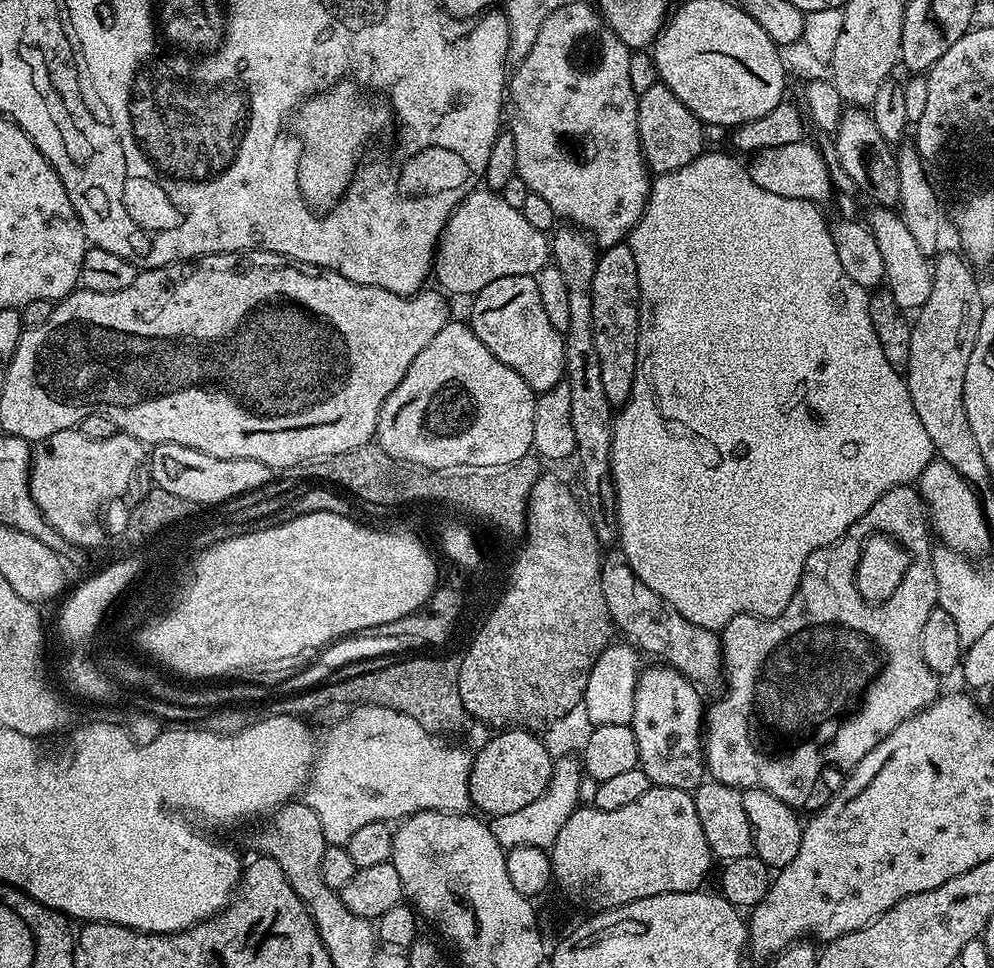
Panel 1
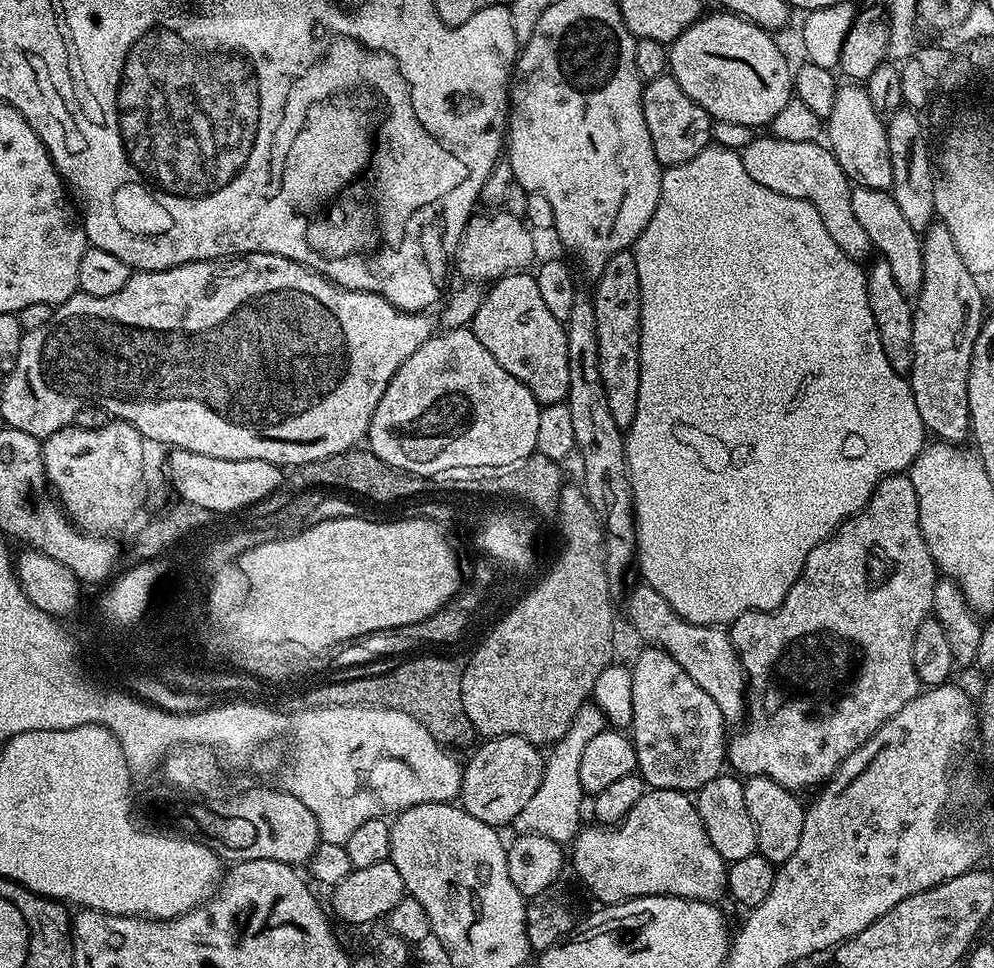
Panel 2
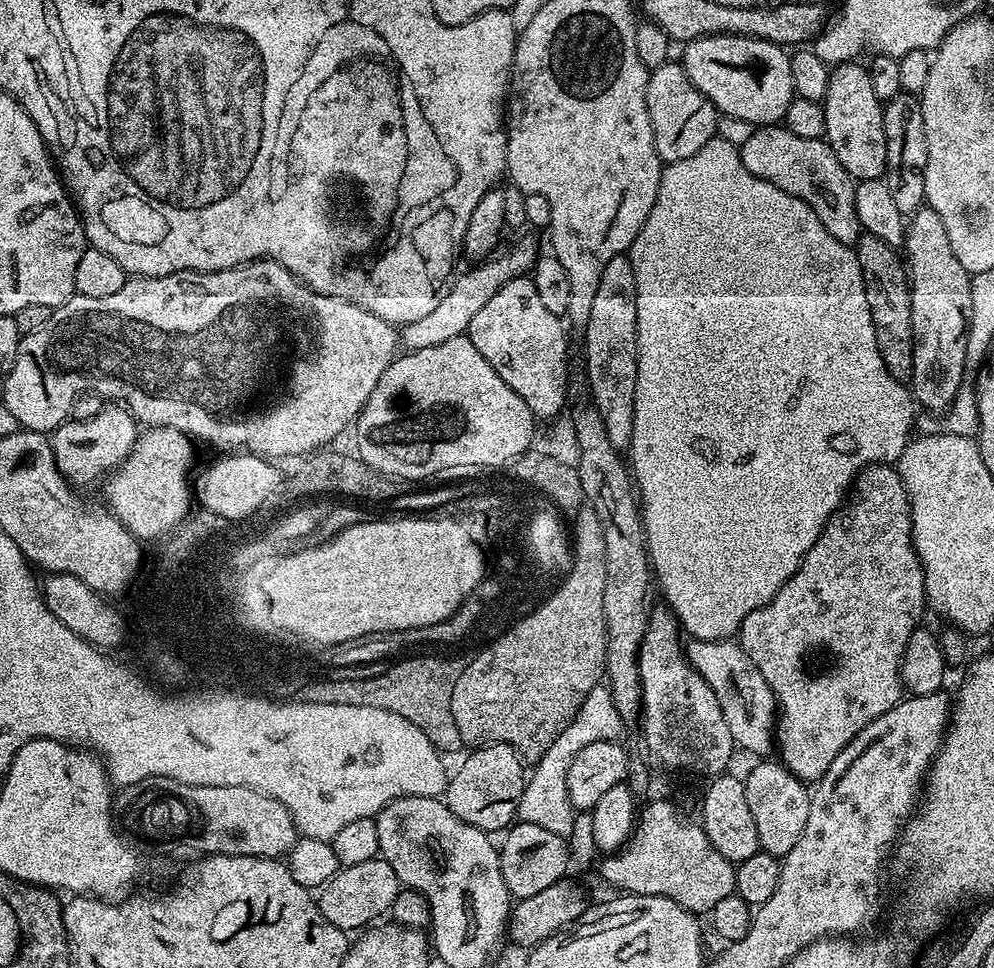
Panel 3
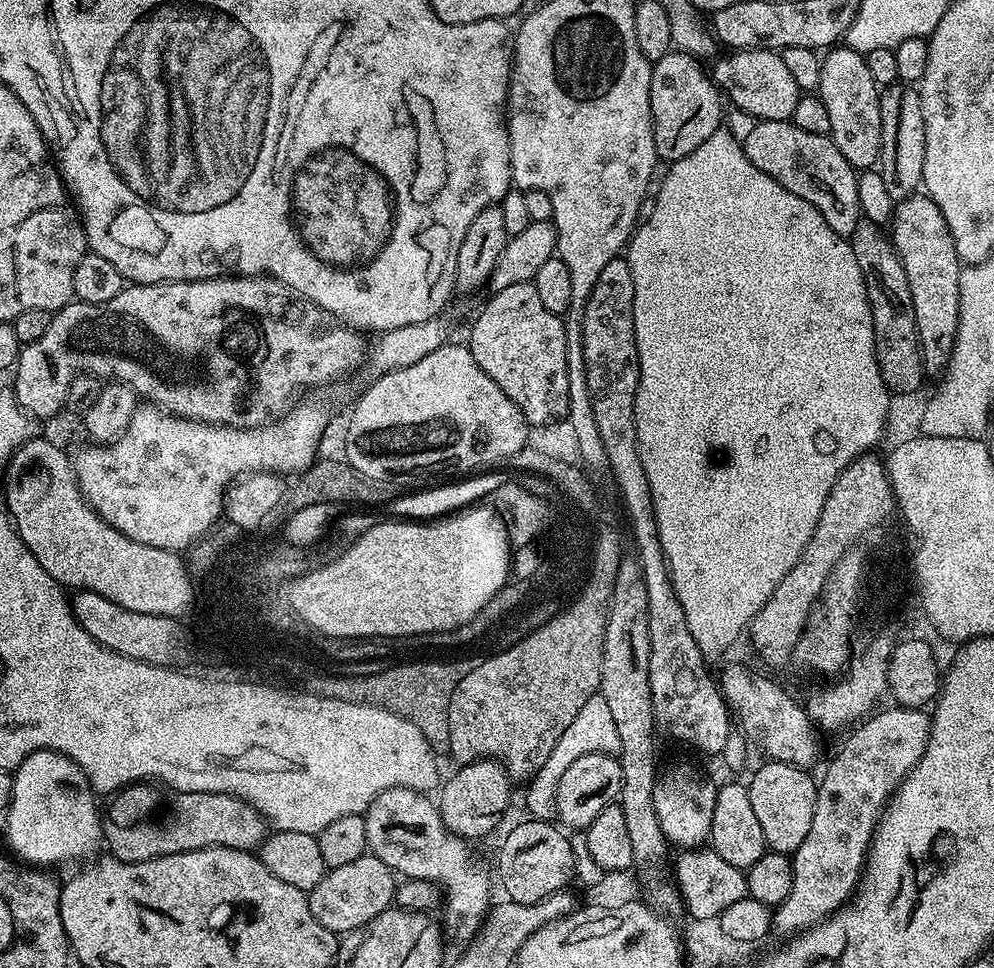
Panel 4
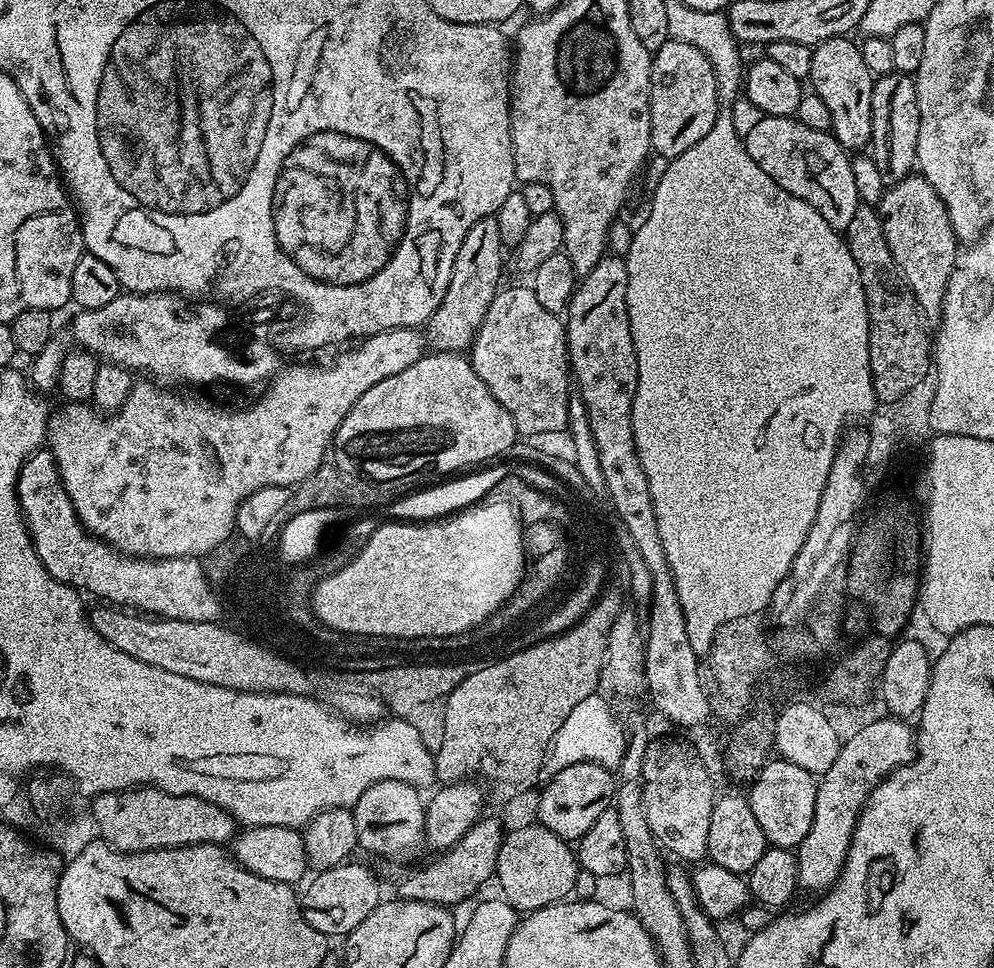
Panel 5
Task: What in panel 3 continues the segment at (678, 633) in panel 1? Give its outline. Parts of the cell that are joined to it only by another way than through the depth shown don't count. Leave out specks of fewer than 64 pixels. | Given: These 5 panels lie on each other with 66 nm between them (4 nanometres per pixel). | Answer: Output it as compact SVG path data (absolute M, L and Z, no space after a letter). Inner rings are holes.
M735 639L726 640L693 640L686 644L688 660L702 678L714 690L718 706L722 706L722 718L730 726L730 734L737 745L748 752L768 754L774 748L774 729L778 723L776 696L772 687L762 678L754 662L744 653Z

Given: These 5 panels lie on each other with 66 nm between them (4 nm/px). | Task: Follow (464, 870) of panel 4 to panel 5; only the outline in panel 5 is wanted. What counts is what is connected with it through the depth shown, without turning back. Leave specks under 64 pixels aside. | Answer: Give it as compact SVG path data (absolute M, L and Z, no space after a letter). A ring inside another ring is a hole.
M383 780L371 784L350 809L358 830L359 847L376 856L400 856L403 852L410 851L419 840L423 841L426 836L426 804L423 799L420 801L420 796L418 789L406 782Z

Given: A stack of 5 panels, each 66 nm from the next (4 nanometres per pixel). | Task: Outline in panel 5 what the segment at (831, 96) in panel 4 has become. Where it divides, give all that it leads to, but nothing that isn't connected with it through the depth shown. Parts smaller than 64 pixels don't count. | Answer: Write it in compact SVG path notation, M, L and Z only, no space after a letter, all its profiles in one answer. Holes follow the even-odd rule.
M835 36L826 42L815 45L812 48L812 61L810 62L810 74L808 80L812 84L811 91L830 109L832 119L832 135L845 150L864 150L872 143L872 81L874 77L870 70L866 70L866 62L860 53L860 45L848 36Z

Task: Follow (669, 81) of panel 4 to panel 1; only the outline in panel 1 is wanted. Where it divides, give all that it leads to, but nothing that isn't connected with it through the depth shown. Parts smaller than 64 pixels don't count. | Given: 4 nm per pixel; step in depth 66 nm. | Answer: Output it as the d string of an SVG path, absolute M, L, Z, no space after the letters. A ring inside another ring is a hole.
M656 83L638 97L638 134L644 148L644 161L652 174L673 172L698 158L705 151L704 124L664 84Z

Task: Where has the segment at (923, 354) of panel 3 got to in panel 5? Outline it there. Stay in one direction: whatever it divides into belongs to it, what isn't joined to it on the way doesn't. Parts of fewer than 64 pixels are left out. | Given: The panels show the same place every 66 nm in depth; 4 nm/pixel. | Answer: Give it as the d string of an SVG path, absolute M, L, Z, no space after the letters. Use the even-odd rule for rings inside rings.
M913 174L895 181L885 191L878 203L878 211L894 262L910 286L921 316L928 322L939 321L944 315L944 295L958 251L950 214L942 198L925 176Z

